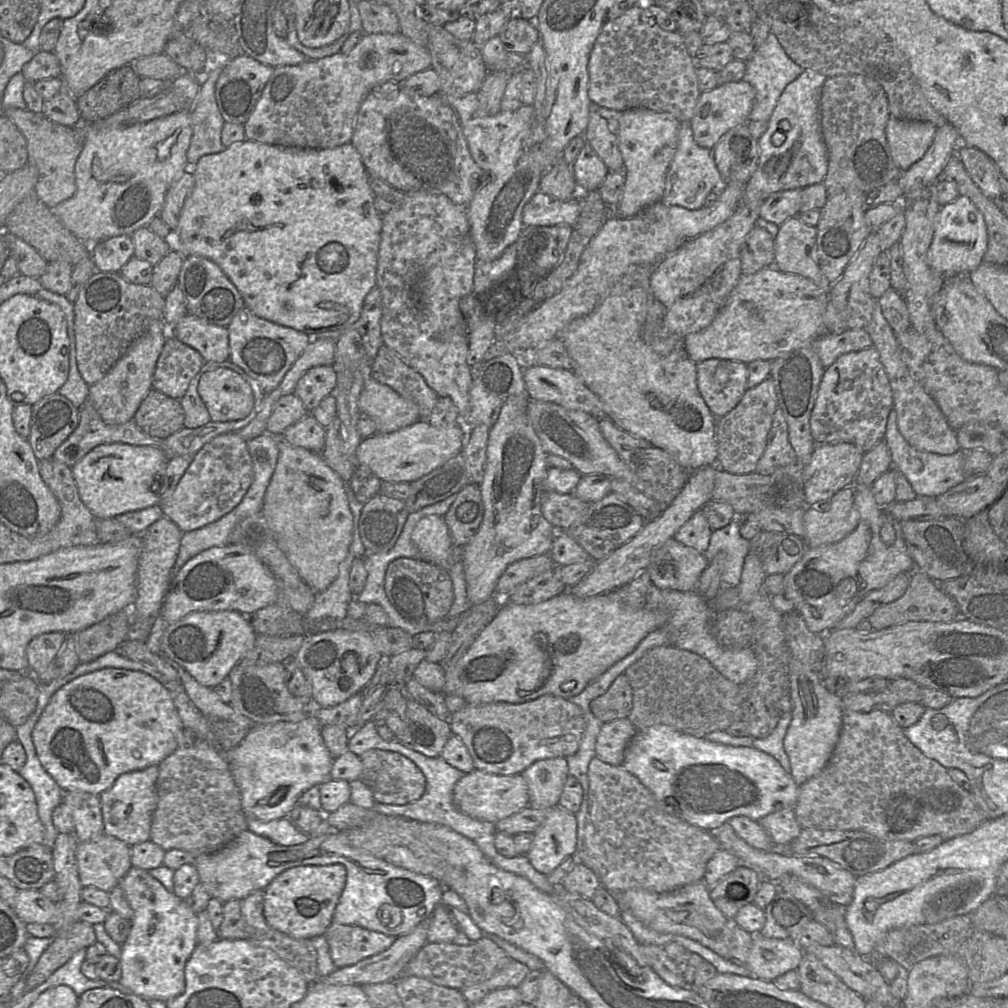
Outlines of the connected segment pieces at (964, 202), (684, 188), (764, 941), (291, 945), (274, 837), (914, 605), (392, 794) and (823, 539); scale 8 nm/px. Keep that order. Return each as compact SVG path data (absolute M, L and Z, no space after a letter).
M959 195L939 209L927 261L930 267L945 278L960 273L969 274L983 261L988 247L988 231L983 214L966 195Z
M682 121L676 152L666 174L664 193L660 202L689 210L700 209L721 180L724 179L716 166L713 149L699 146L693 138L690 122Z
M761 933L752 934L753 942L746 961L752 978L774 982L778 977L791 970L796 970L802 959L801 947L790 941L766 938Z
M264 889L254 891L241 900L241 913L246 923L248 940L250 943L267 947L273 950L281 959L298 972L308 981L312 982L319 978L317 969L317 950L309 938L293 938L271 927L265 920L263 914Z
M246 817L246 823L247 828L253 833L282 846L304 843L310 836L297 830L286 817L267 822Z
M915 570L902 597L874 611L868 618L874 630L883 630L906 622L927 621L948 623L958 620L960 611L954 600L942 592L924 572Z
M370 749L359 756L362 772L359 779L370 789L375 802L403 805L418 800L424 793L426 779L422 771L407 757L392 751Z
M845 487L836 492L829 500L807 507L803 526L804 541L808 548L833 544L849 535L858 525L859 513L854 502L854 487Z

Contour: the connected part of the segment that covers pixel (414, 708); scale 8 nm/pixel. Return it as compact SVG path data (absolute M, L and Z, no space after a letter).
M410 697L407 698L406 718L403 735L395 738L427 757L440 757L444 745L453 735L449 720L438 718Z

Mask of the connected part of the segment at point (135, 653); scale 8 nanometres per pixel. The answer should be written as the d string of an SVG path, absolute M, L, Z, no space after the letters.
M127 639L118 647L117 653L130 660L153 665L166 678L180 681L176 670L167 662L167 658L163 654L151 652L146 641Z

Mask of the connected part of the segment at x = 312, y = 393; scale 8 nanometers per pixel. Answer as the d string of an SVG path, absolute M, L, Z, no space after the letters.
M333 365L314 366L299 378L294 393L301 399L307 411L311 412L324 397L333 392L336 378Z

